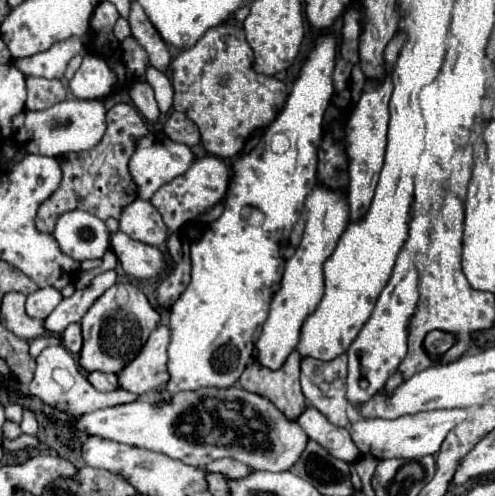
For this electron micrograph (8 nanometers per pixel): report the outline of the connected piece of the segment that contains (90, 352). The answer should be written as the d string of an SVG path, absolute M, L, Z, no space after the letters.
M115 284L105 290L103 296L81 318L83 348L79 352L81 368L89 372L113 372L119 374L127 362L131 362L145 346L149 334L159 324L159 312L149 304L147 296L133 284Z

